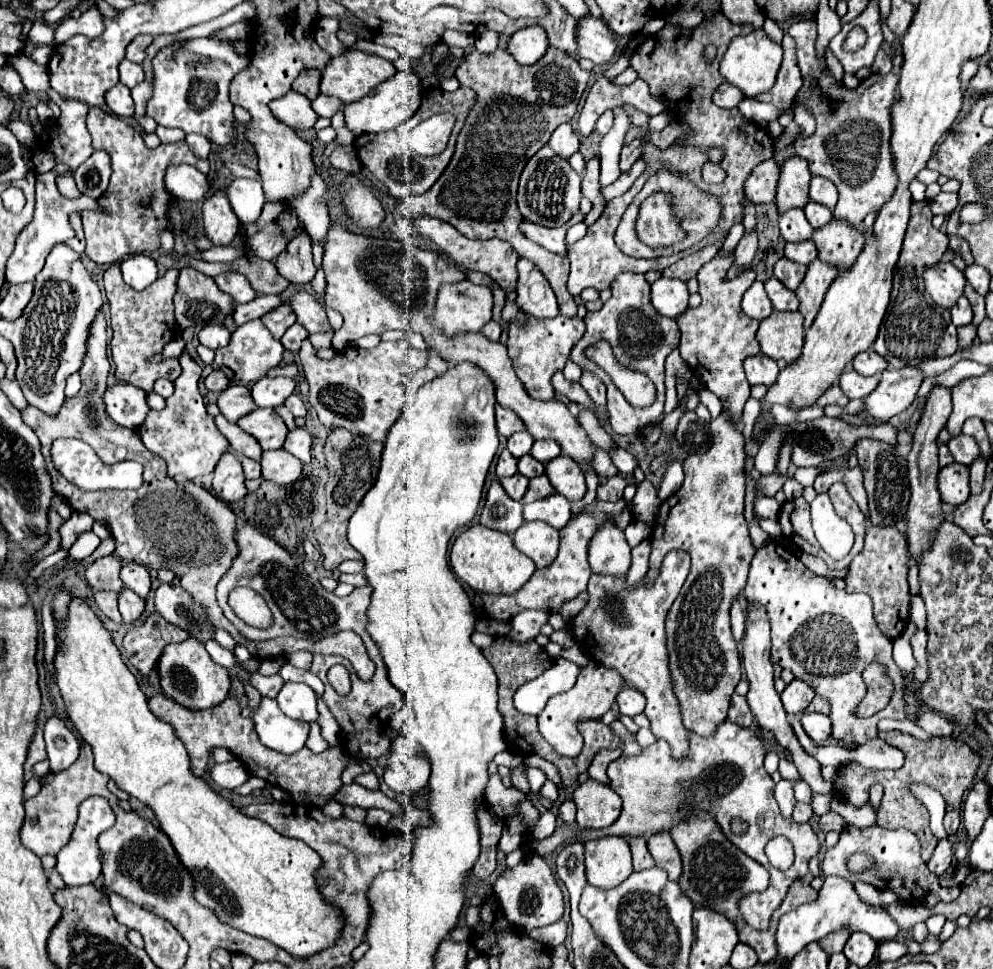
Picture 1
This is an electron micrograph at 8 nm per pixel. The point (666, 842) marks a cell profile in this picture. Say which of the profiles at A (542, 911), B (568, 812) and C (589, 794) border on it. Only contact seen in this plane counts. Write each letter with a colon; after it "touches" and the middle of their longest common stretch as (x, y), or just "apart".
A: apart
B: apart
C: apart

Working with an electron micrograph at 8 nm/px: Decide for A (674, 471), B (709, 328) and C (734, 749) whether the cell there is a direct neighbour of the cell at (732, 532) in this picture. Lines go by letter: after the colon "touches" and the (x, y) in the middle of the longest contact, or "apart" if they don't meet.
A: touches (681, 485)
B: touches (729, 415)
C: touches (709, 735)

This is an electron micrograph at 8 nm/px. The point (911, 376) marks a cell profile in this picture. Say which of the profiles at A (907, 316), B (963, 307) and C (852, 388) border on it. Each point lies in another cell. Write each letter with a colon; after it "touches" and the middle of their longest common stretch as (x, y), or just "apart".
A: touches (903, 367)
B: apart
C: touches (874, 388)

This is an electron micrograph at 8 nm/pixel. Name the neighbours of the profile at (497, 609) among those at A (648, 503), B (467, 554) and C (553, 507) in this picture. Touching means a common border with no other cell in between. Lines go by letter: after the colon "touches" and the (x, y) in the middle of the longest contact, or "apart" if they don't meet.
A: touches (631, 510)
B: touches (513, 591)
C: touches (566, 524)

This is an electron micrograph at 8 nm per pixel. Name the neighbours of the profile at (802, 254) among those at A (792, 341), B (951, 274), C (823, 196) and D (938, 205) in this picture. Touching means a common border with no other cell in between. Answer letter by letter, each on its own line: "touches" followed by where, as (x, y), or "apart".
A: apart
B: apart
C: apart
D: apart

